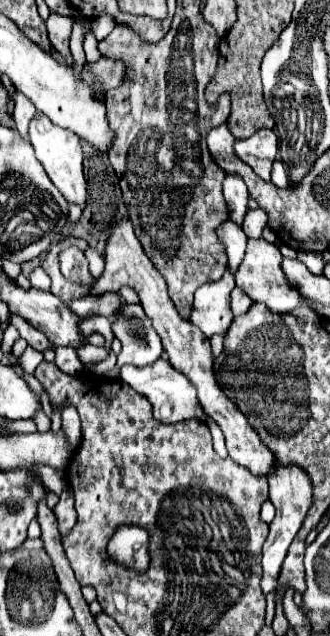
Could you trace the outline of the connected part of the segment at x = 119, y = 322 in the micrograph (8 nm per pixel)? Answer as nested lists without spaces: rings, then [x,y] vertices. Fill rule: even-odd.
[[[121,299],[121,307],[111,323],[115,337],[123,349],[117,355],[117,365],[131,363],[135,367],[147,367],[155,363],[163,353],[161,337],[155,333],[151,319],[147,319],[139,303],[127,303]]]

